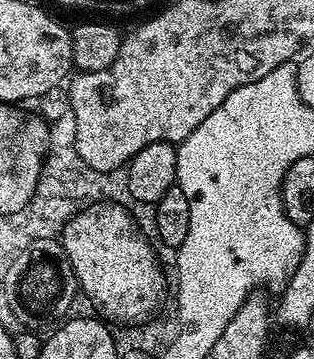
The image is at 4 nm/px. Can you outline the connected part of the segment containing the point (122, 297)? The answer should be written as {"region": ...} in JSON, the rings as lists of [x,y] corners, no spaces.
{"region":[[[118,207],[76,213],[63,229],[60,242],[64,253],[70,258],[74,274],[81,279],[86,291],[98,299],[98,307],[102,307],[106,315],[114,315],[114,319],[142,319],[152,310],[162,291],[162,275],[158,275],[158,267],[154,267],[152,249],[146,247],[138,231],[134,231],[134,223],[130,223]]]}

